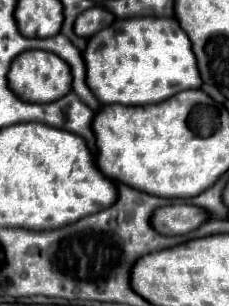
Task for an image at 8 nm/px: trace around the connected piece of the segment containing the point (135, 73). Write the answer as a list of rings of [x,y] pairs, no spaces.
[[[150,16],[150,18],[134,18],[134,20],[116,20],[114,26],[94,34],[88,40],[84,60],[86,60],[86,84],[102,104],[132,104],[132,106],[156,104],[168,100],[170,96],[182,90],[202,86],[192,44],[176,18]]]

